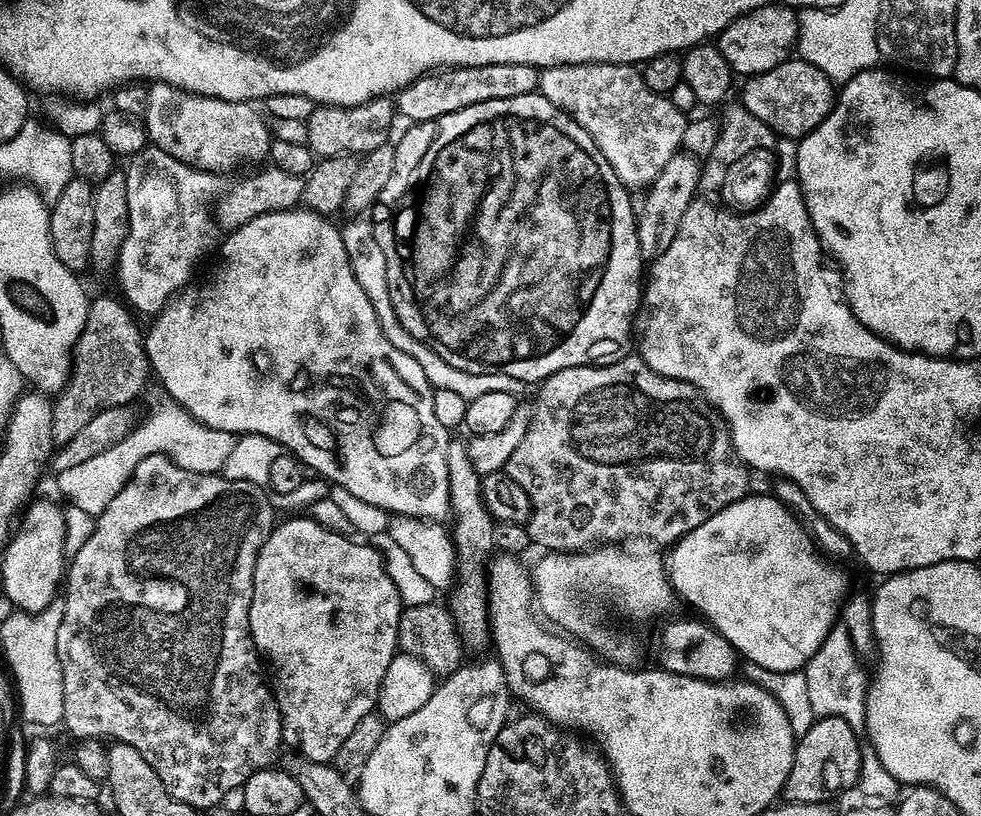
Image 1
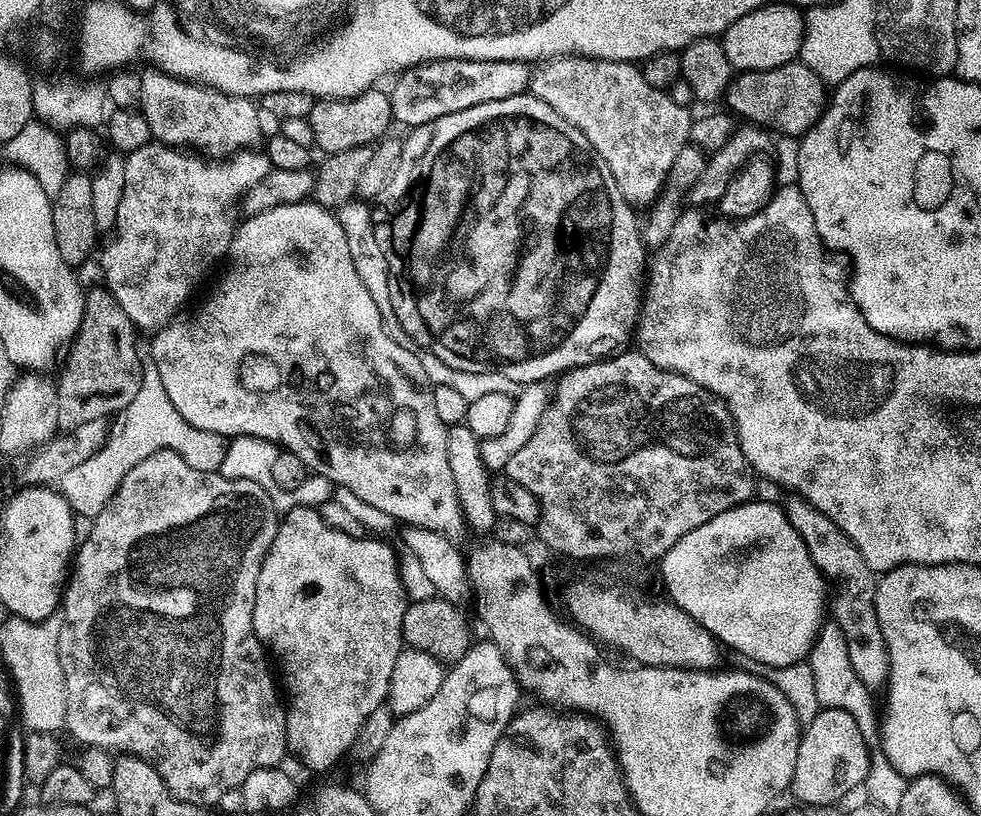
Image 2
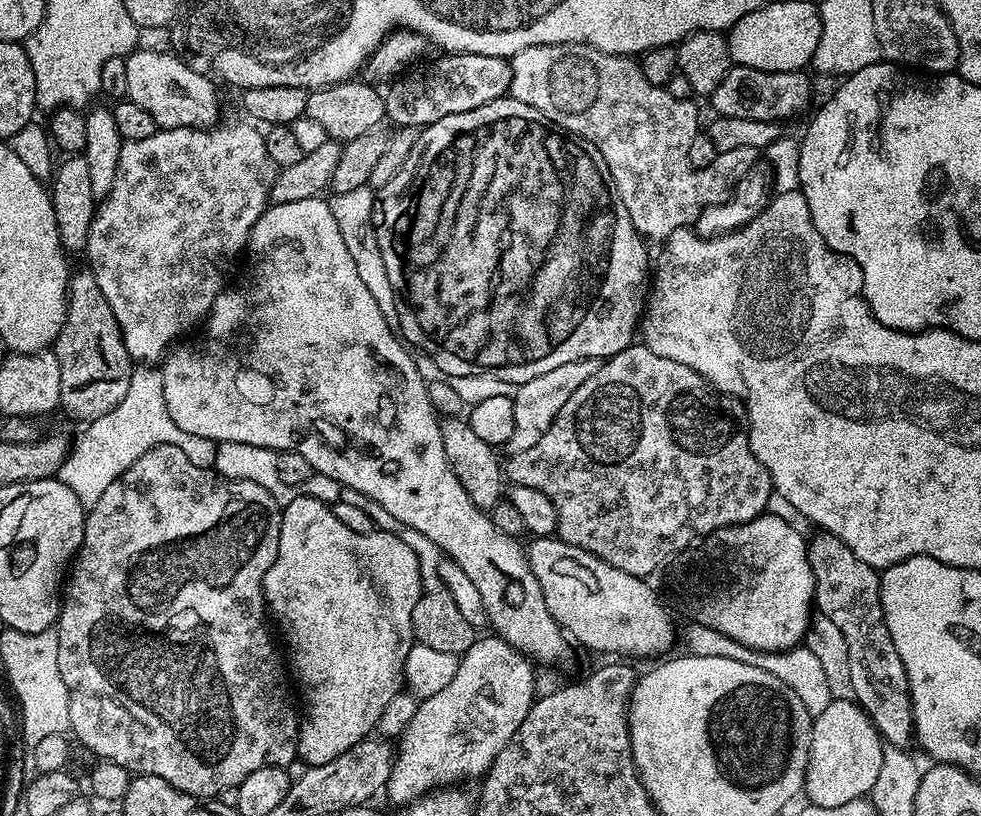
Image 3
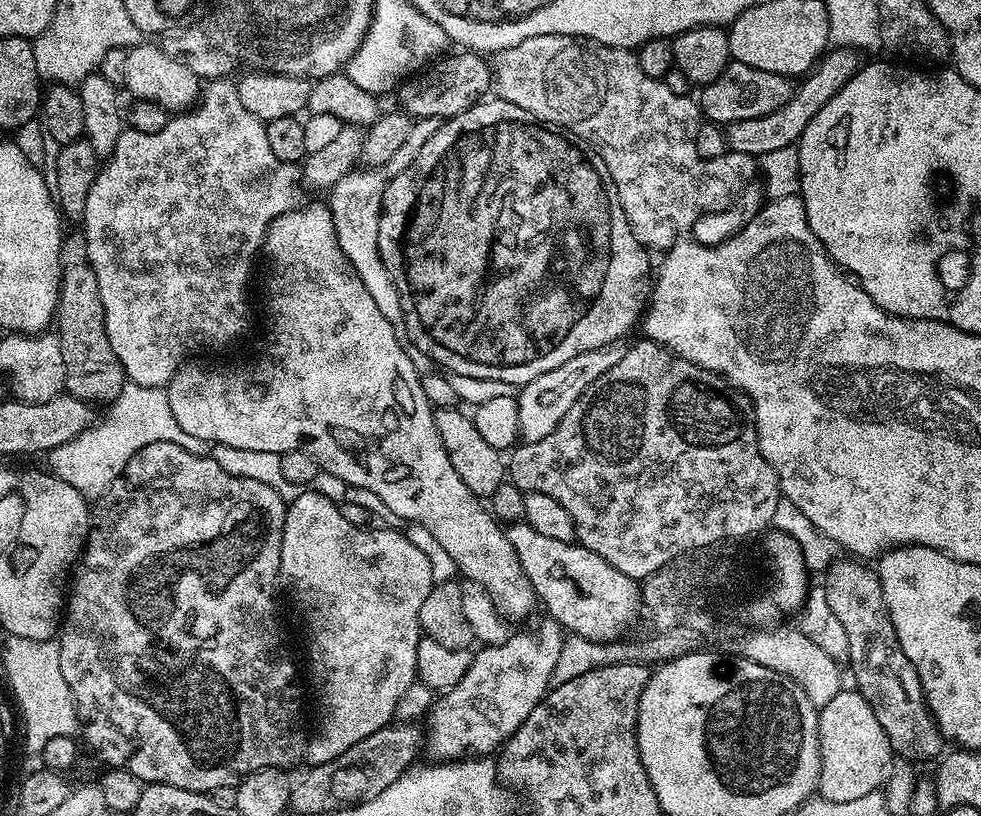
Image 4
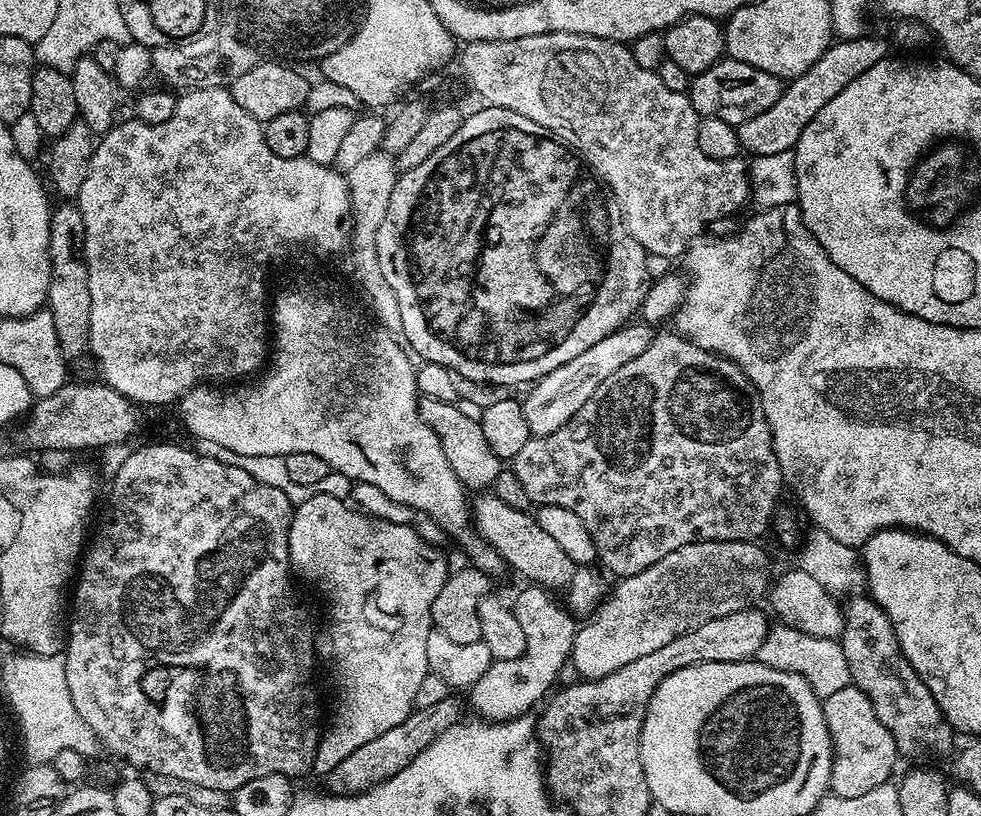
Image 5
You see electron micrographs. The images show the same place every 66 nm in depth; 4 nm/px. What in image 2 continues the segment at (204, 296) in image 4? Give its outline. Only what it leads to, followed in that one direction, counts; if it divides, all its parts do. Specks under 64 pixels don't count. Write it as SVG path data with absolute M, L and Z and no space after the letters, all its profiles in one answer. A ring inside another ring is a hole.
M153 142L142 146L138 150L129 152L124 156L126 186L122 190L122 200L118 202L116 219L110 228L112 237L109 238L108 245L106 245L104 249L103 247L99 249L98 256L100 254L100 268L104 271L105 281L103 280L103 283L106 285L108 291L111 292L113 298L118 302L118 306L122 306L122 310L126 310L130 322L136 325L141 333L155 333L157 330L164 329L166 325L177 319L179 312L176 311L195 294L196 287L207 278L208 271L210 271L220 259L223 261L225 257L227 257L228 247L232 245L232 239L238 227L236 207L238 207L239 204L241 207L246 194L251 191L252 188L258 186L258 182L262 182L262 178L266 178L266 174L270 170L267 155L265 155L263 151L252 151L256 150L237 150L231 153L227 158L205 158L203 155L193 154L191 151L185 150L180 146Z

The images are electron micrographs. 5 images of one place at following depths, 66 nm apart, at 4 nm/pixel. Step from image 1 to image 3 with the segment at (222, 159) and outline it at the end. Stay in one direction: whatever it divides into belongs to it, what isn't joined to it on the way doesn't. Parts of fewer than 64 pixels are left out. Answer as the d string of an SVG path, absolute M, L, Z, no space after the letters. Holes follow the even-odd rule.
M144 46L126 57L127 99L142 106L142 110L149 111L157 129L211 128L221 116L220 100L212 85L213 77L208 76L203 76L198 69L191 68L186 61L179 60L168 52L155 52Z

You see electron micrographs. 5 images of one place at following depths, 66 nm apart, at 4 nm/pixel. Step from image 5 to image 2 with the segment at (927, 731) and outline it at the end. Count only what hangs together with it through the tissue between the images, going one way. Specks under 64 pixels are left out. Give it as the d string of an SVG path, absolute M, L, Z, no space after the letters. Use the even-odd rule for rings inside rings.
M792 496L785 501L784 509L787 520L805 542L811 561L827 581L835 583L834 592L832 594L831 591L830 594L828 610L833 623L838 625L846 637L850 666L853 667L854 674L858 675L859 681L869 691L878 692L878 689L883 689L888 683L889 652L886 650L885 639L878 623L876 573L862 558L861 552L845 532L811 503Z

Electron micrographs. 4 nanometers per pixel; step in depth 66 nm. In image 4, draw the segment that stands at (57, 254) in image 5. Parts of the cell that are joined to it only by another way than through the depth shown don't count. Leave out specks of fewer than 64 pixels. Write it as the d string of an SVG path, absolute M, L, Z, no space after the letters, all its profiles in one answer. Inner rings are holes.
M80 230L69 236L67 233L60 241L60 301L56 307L54 331L60 337L62 346L67 395L89 402L115 400L125 386L126 377L106 338L98 278L94 278L94 266L90 266L86 238Z

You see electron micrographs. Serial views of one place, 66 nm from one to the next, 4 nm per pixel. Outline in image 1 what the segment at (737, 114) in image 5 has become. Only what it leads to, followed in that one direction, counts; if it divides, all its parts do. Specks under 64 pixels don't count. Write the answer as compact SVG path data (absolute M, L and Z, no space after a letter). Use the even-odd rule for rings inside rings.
M789 58L770 70L743 81L739 103L755 119L772 128L777 137L799 141L827 118L838 95L834 82L818 66Z

